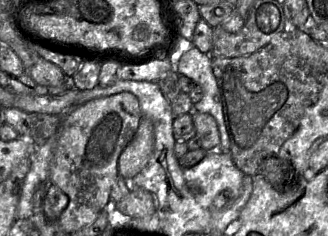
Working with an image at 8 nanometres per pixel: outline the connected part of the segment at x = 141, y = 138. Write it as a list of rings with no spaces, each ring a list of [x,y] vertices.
[[[142,116],[137,131],[118,159],[118,175],[125,180],[137,176],[149,163],[154,151],[154,129],[150,119]]]

